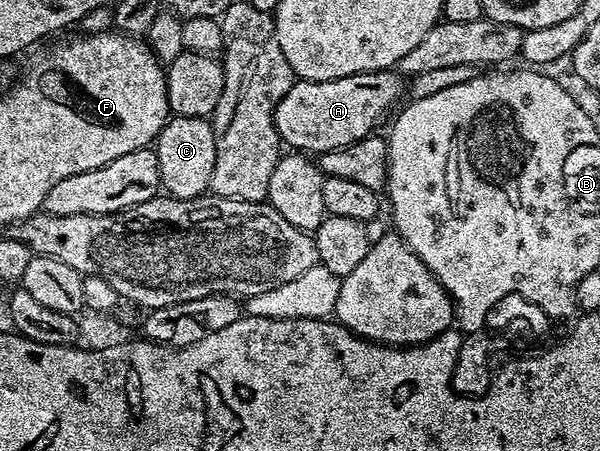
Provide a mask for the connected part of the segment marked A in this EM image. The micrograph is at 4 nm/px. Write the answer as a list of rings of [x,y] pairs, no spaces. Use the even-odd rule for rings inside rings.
[[[391,69],[350,75],[333,81],[300,79],[291,86],[289,93],[285,93],[285,97],[281,97],[275,110],[275,128],[280,140],[299,153],[322,153],[353,145],[353,141],[363,139],[378,128],[375,126],[379,123],[379,117],[404,89],[404,80]]]

